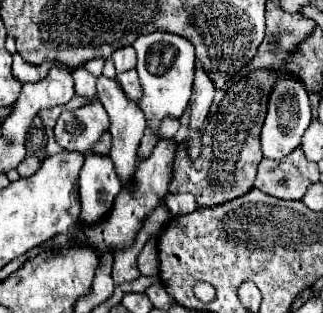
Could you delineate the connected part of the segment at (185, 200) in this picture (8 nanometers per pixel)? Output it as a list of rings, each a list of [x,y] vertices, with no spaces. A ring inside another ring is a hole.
[[[169,194],[165,198],[165,204],[167,208],[171,210],[173,216],[179,216],[179,214],[189,214],[197,208],[197,202],[193,198],[193,194]]]

